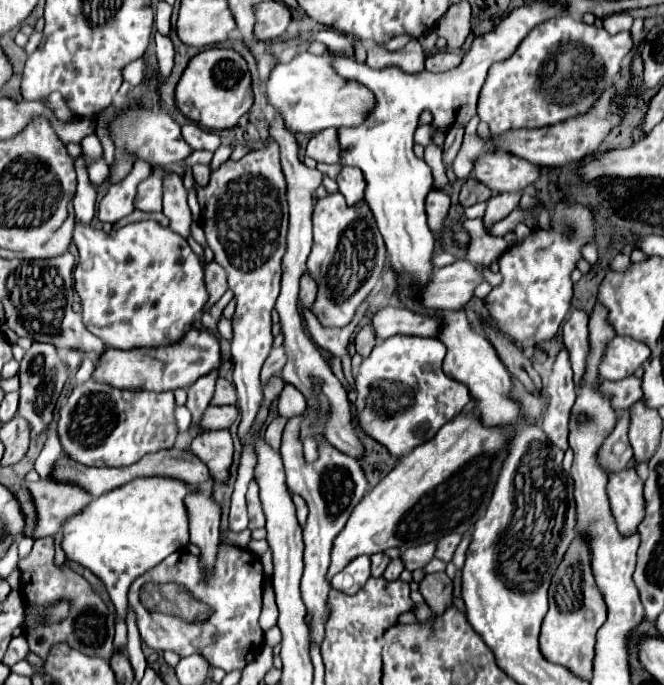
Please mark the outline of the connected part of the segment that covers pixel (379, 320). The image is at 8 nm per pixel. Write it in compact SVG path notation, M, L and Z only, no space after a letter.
M388 305L388 307L378 309L370 323L378 341L384 341L398 333L434 337L438 335L438 329L440 329L440 323L436 319L412 313L406 307L398 307L398 305L394 307Z

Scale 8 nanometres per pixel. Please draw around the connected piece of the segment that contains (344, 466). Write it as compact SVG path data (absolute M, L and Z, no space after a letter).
M302 415L290 417L284 433L282 433L282 445L280 455L286 469L286 481L292 493L302 495L308 503L310 515L304 525L304 577L302 577L302 601L306 605L306 623L310 629L310 643L318 645L324 641L324 627L330 615L328 607L328 593L330 593L330 581L328 581L328 563L332 555L332 541L336 535L344 529L344 523L348 521L348 515L352 513L352 507L360 503L364 497L368 483L364 479L364 471L360 469L358 461L350 455L344 455L336 451L328 441L320 443L320 455L312 463L304 463L304 453L300 451L300 427L304 423Z

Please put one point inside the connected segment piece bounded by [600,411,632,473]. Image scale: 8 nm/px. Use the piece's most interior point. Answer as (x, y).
(616, 453)

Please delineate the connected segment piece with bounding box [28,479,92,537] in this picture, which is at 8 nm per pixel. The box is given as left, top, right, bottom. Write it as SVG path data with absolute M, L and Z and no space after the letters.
M56 479L28 483L28 489L32 491L38 509L38 527L34 537L56 535L60 527L64 527L68 515L76 515L76 511L82 511L92 501L92 495L86 495L82 487L60 483Z

